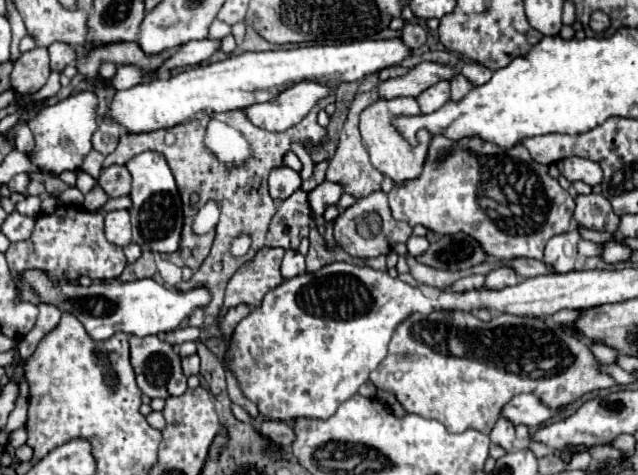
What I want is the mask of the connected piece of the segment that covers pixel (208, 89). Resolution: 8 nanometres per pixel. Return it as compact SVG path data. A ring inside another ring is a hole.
M366 39L344 45L306 45L288 51L280 49L230 55L220 63L198 65L170 79L158 79L146 85L134 85L134 89L118 91L112 99L108 115L122 123L128 133L150 133L156 129L168 129L192 121L200 111L234 111L246 109L254 103L274 101L278 93L290 89L290 85L296 85L300 81L314 81L330 87L338 83L360 81L364 79L364 75L372 75L386 67L400 65L400 61L408 55L410 49L402 43L402 39Z

